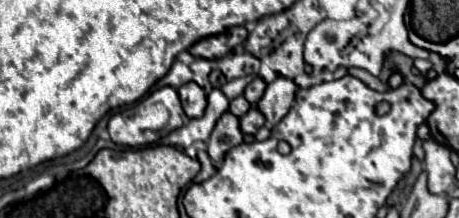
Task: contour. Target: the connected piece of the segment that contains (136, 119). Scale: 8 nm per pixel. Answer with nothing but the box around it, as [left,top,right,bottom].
[109,87,183,147]

